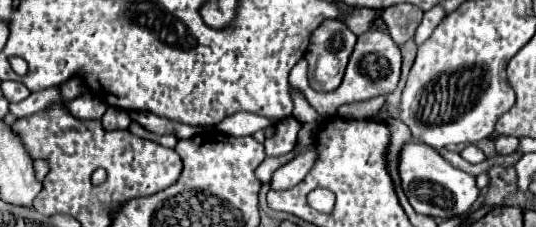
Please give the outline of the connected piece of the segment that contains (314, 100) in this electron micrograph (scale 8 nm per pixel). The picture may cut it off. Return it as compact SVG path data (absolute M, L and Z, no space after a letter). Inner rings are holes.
M373 29L373 31L363 33L361 37L357 37L355 49L351 53L351 59L349 59L349 65L347 65L347 71L345 71L345 77L343 77L343 83L339 85L339 89L335 89L331 93L313 91L309 87L308 64L305 58L299 60L291 70L289 83L297 91L303 93L307 103L317 113L321 113L325 117L325 115L335 115L337 109L341 105L345 105L345 103L367 101L367 99L373 99L373 97L379 97L379 95L389 95L397 87L397 83L399 83L399 73L401 73L401 53L399 53L399 47L393 43L393 39L389 35ZM367 53L377 53L377 55L367 55Z

